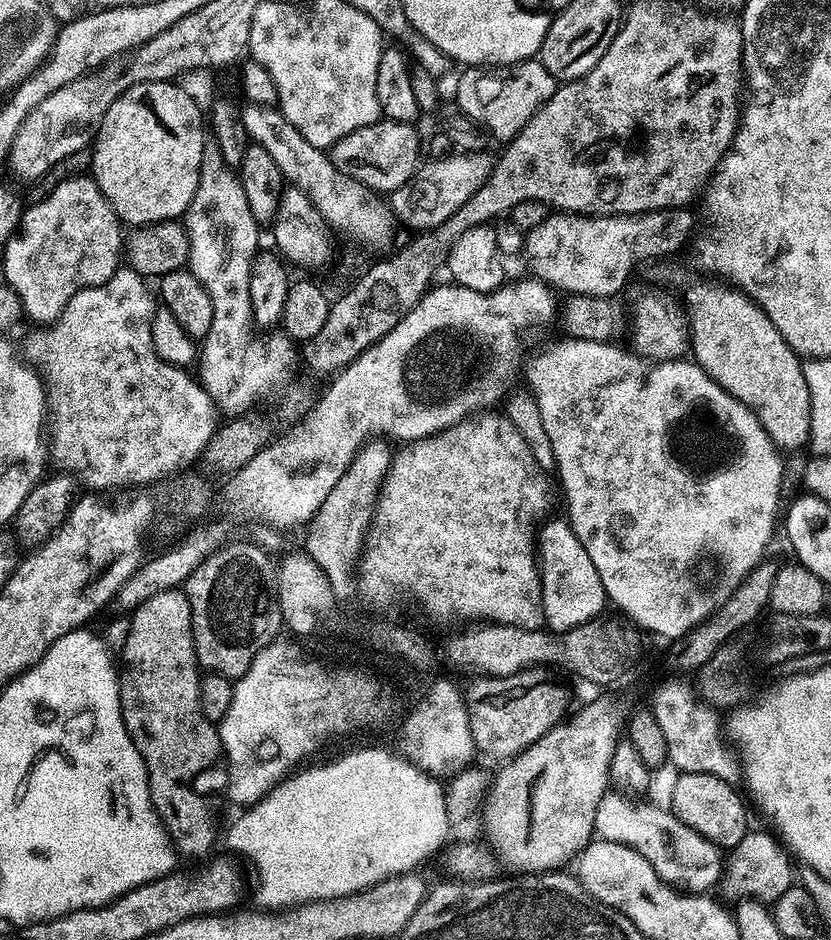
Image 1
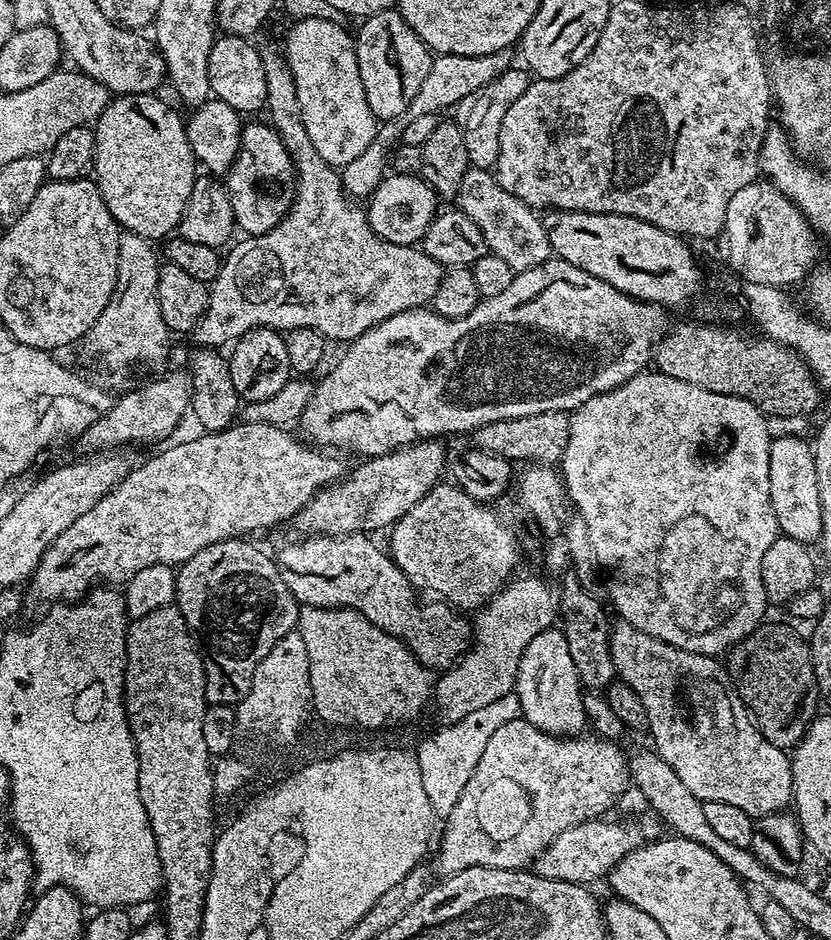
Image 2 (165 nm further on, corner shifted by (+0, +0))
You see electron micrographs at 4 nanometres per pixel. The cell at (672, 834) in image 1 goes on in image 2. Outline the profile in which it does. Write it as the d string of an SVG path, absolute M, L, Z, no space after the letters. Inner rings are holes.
M559 627L542 630L542 634L538 634L528 643L518 662L514 691L520 703L520 716L538 726L538 730L555 736L578 736L585 731L588 719L584 713L582 685L578 678L578 670L574 670L574 658L570 658L570 646L566 646L566 638Z

